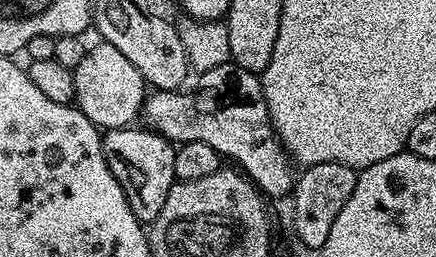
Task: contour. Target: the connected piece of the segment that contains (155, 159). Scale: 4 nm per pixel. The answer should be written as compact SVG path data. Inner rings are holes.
M148 128L134 129L132 132L109 132L102 137L103 154L107 168L117 175L119 184L131 204L131 212L143 224L152 224L167 200L175 181L175 152L177 146L161 134L154 134ZM133 133L134 134L129 134ZM121 166L125 171L121 171Z

